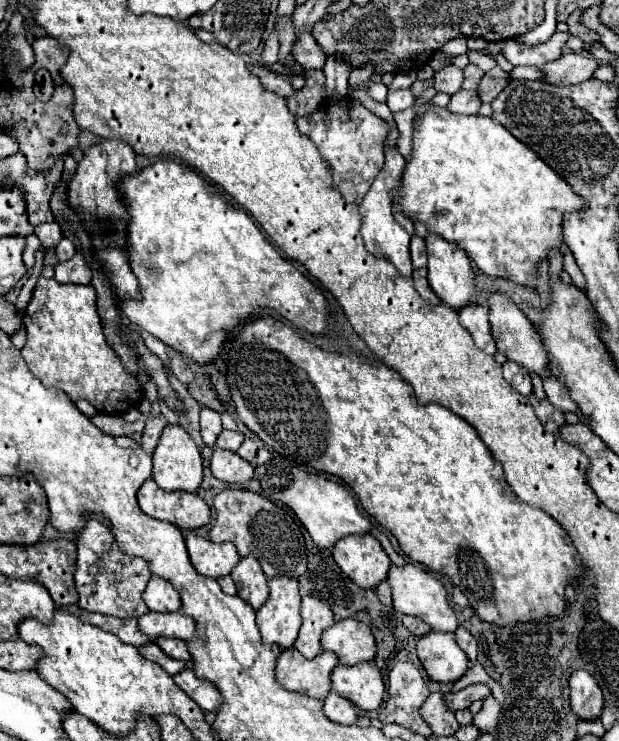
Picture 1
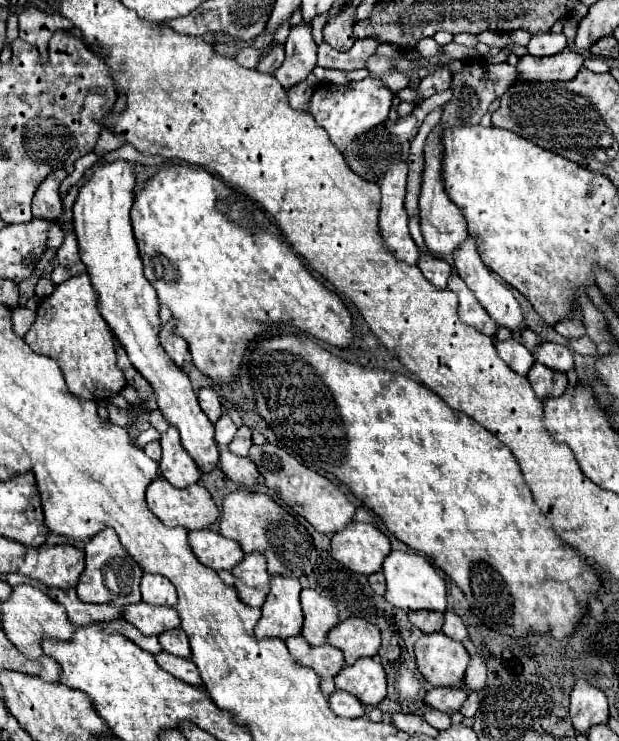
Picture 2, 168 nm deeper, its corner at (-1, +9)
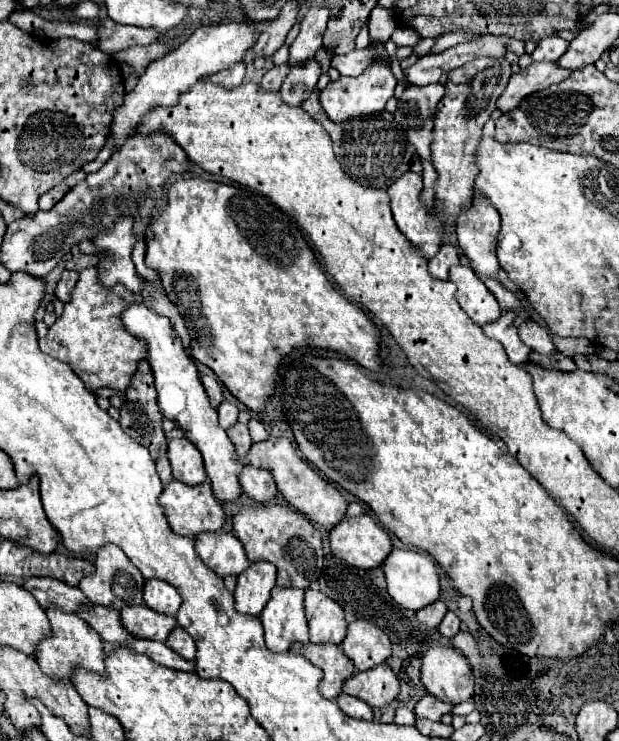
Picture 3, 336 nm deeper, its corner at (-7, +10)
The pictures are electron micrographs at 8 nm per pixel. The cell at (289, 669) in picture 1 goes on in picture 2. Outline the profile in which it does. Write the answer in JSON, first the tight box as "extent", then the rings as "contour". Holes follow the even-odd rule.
{"extent":[287,635,345,697],"contour":[[[301,635],[297,637],[289,637],[287,641],[287,647],[289,647],[289,653],[305,667],[311,667],[321,683],[321,693],[325,697],[329,697],[333,691],[335,691],[335,685],[333,685],[333,677],[345,667],[345,659],[343,659],[343,653],[339,649],[335,649],[333,645],[325,643],[325,645],[319,645],[319,647],[313,647],[309,645]]]}

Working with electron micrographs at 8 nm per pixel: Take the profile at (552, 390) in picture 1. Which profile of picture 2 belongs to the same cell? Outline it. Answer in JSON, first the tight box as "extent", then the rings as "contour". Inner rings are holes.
{"extent":[535,341,573,371],"contour":[[[543,341],[537,349],[535,349],[535,359],[543,365],[547,365],[549,369],[555,371],[569,371],[573,369],[573,355],[567,347],[563,345],[555,345],[549,341]]]}

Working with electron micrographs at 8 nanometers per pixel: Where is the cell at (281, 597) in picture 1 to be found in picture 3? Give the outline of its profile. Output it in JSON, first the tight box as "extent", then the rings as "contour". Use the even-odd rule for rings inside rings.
{"extent":[261,586,309,652],"contour":[[[275,586],[271,590],[271,600],[261,612],[265,644],[269,650],[287,652],[293,642],[309,640],[303,594],[303,588]]]}

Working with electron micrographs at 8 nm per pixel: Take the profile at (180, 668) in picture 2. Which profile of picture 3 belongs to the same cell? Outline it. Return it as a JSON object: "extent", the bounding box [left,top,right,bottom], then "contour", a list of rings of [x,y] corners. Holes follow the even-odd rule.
{"extent":[125,640,195,672],"contour":[[[135,640],[133,644],[125,644],[133,648],[139,654],[147,654],[151,660],[155,660],[161,666],[181,670],[181,672],[195,672],[195,662],[181,658],[177,652],[173,652],[169,646],[157,640]]]}

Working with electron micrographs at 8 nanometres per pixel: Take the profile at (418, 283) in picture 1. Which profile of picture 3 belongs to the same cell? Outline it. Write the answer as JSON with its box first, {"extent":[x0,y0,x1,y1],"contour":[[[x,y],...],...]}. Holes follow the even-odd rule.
{"extent":[429,244,459,280],"contour":[[[443,244],[439,248],[439,252],[429,260],[429,272],[431,272],[433,278],[447,280],[449,268],[457,266],[457,264],[459,264],[459,252],[457,252],[457,248],[451,246],[451,244]]]}

